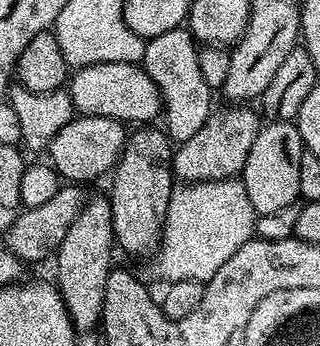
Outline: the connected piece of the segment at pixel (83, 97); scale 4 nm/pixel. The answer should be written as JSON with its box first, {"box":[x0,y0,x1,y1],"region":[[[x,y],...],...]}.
{"box":[68,62,163,126],"region":[[[104,62],[77,69],[69,77],[68,91],[75,113],[84,116],[103,116],[121,120],[130,126],[146,126],[159,119],[163,111],[162,95],[148,78],[146,69],[137,64]]]}

